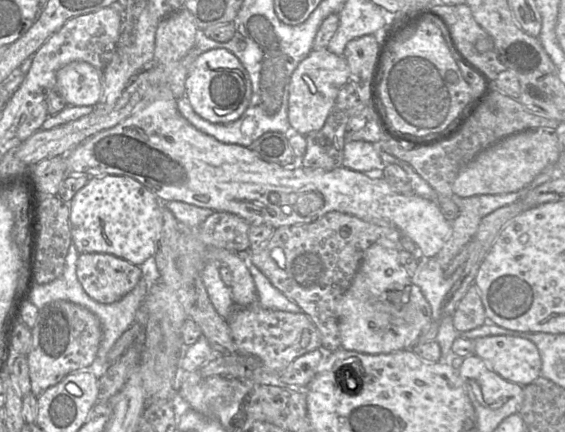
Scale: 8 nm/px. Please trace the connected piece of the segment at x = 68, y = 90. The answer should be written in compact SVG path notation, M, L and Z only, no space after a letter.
M73 61L57 71L55 90L67 106L95 106L102 92L102 71L84 61Z

